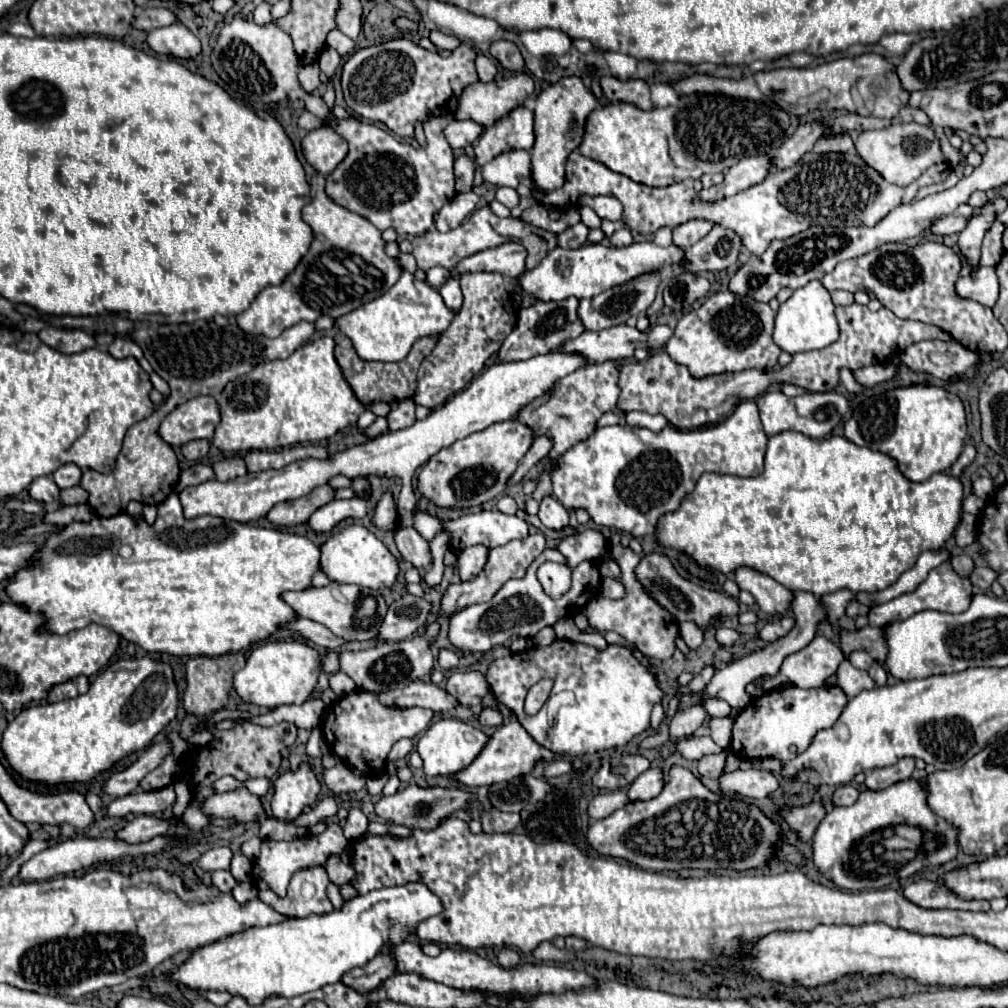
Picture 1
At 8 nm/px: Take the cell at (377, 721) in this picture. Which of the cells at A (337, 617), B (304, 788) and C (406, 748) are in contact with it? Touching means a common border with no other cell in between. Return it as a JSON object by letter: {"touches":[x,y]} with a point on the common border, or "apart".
{"A":"apart","B":"apart","C":{"touches":[394,744]}}

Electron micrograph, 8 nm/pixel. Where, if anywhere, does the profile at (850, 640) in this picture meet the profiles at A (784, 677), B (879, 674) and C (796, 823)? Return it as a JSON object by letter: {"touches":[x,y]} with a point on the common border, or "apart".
{"A":{"touches":[840,648]},"B":{"touches":[879,662]},"C":"apart"}

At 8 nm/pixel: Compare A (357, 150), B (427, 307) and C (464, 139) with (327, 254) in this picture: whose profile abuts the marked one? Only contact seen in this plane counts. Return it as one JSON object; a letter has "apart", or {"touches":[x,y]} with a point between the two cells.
{"A":{"touches":[350,209]},"B":{"touches":[371,299]},"C":"apart"}

